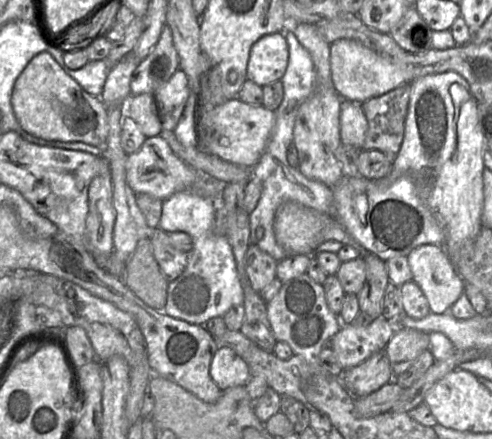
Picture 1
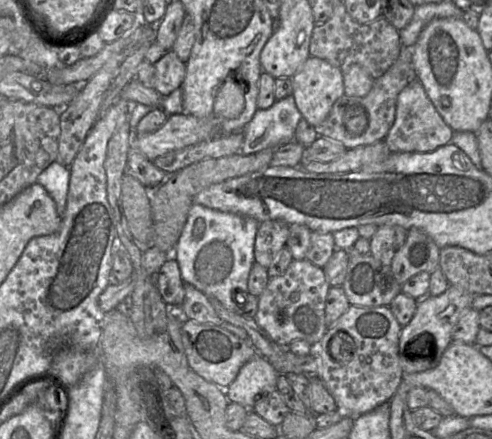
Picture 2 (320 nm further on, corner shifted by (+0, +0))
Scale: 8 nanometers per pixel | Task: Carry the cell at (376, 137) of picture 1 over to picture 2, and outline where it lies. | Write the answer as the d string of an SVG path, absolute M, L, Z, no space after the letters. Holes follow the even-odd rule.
M419 80L408 84L398 95L395 120L383 139L393 152L432 152L451 142L453 130L444 122L434 105L427 97Z

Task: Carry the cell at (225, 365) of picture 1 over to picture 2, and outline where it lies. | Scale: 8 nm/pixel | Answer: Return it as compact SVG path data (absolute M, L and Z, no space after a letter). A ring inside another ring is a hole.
M260 354L246 362L235 380L225 389L229 402L253 409L256 399L277 387L279 373Z

